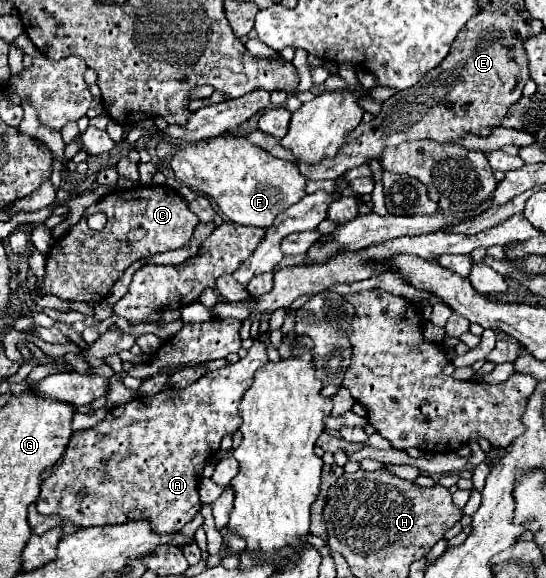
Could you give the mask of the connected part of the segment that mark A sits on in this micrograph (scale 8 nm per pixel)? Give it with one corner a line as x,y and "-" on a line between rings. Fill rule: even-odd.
254,340
254,346
236,364
214,370
186,388
168,386
164,392
154,396
134,398
128,404
110,408
106,418
92,428
76,430
64,452
60,468
52,470
52,474
42,482
42,492
36,500
38,512
64,516
64,520
70,520
82,528
148,518
154,522
154,530
158,534
180,532
182,526
188,524
200,510
198,482
202,478
206,458
214,452
214,448
220,448
226,434
234,434
240,428
238,404
246,388
250,388
256,370
266,362
268,354
264,344

